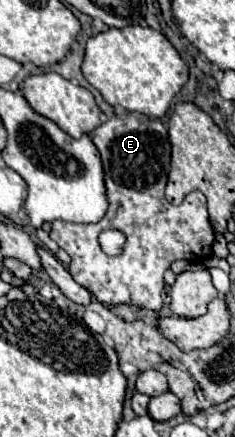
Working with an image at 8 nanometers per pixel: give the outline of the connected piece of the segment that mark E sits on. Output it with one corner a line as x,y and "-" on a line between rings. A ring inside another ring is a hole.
138,112
112,116
108,122
90,132
90,138
102,156
104,186
114,188
114,194
108,196
108,204
112,206
98,224
54,220
50,238
70,254
72,262
68,270
72,278
88,288
98,302
106,306
132,304
158,312
162,308
160,292
164,288
164,272
176,260
202,260
206,228
208,256
212,254
214,230
208,220
206,198
202,192
192,192
180,206
170,204
164,198
166,174
170,166
170,142
168,130
160,120
152,120
-
106,228
116,228
126,234
124,252
116,258
106,256
98,244
98,234

